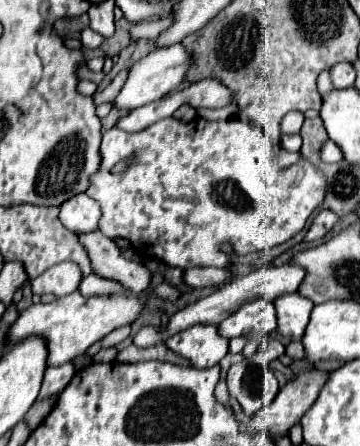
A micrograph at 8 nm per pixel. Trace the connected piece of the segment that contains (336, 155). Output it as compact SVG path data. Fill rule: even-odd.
M327 139L327 143L323 143L323 147L321 147L321 159L325 163L337 163L343 159L343 153L335 143L331 143L331 139Z

